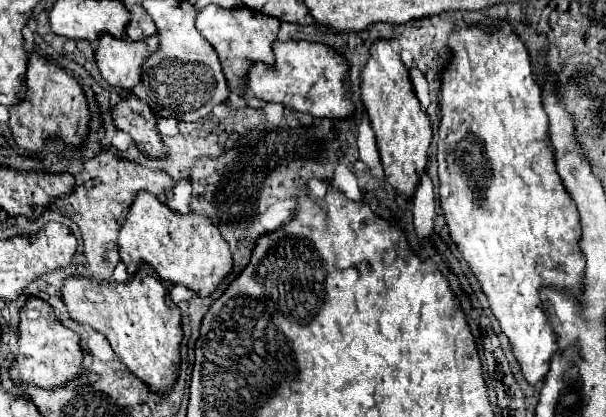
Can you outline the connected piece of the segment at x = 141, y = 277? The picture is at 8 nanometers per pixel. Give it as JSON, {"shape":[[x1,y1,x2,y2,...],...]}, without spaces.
{"shape":[[146,263,140,265,138,273,132,275,128,281,124,283,104,283,104,281,96,281,90,277,68,277,64,279,62,285,62,301,70,313,70,317,78,323,88,323,92,329,100,331,106,335,106,339,110,341,114,353,120,357,120,361,144,383,148,383,154,391,162,391,168,389,178,375,178,365,180,365,180,341,182,341,182,327,180,327,180,311,178,307,172,303,172,299,168,299,168,289,164,287,162,279,158,279,158,275,154,275,154,269]]}

